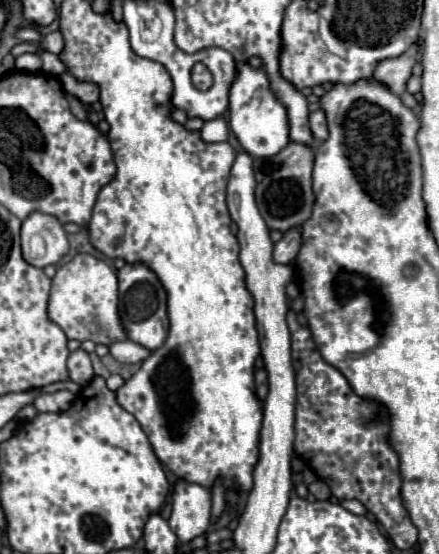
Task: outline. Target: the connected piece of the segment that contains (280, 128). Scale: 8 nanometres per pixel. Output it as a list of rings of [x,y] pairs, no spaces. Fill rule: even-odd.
[[[248,62],[236,66],[236,76],[232,80],[230,96],[228,96],[228,122],[238,138],[240,146],[256,158],[274,156],[290,142],[290,124],[288,124],[288,112],[284,104],[278,100],[270,86],[270,78],[264,68],[252,68]]]

